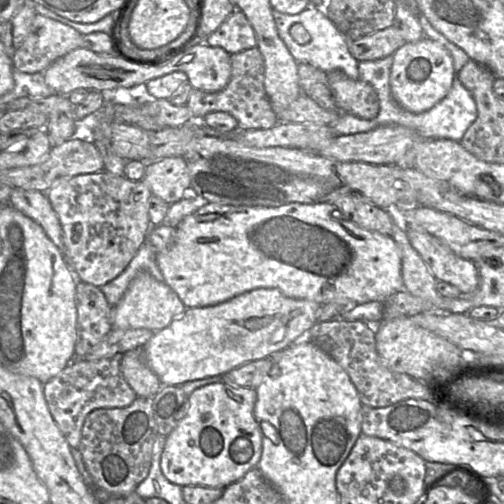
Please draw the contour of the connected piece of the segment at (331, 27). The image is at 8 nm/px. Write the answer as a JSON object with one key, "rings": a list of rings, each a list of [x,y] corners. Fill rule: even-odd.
{"rings":[[[310,6],[296,15],[283,14],[272,8],[272,14],[277,27],[278,35],[286,45],[297,63],[310,64],[326,73],[341,70],[353,80],[359,80],[357,61],[349,51],[349,39],[326,16],[323,8]],[[294,24],[301,24],[311,36],[309,43],[300,45],[290,35],[290,28]]]}

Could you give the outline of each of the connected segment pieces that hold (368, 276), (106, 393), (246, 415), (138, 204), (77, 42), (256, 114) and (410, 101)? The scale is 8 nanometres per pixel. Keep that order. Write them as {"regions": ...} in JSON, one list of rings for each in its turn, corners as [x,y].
{"regions":[[[[208,202],[182,219],[176,226],[174,244],[167,252],[157,252],[156,262],[164,277],[164,282],[177,293],[187,308],[214,306],[260,288],[278,289],[289,298],[309,300],[320,305],[336,303],[345,307],[357,306],[372,301],[382,303],[389,296],[403,290],[402,258],[395,240],[389,235],[365,230],[352,221],[342,219],[342,217],[337,208],[329,202],[315,204],[289,203],[278,207],[230,206]]],[[[119,355],[97,361],[72,361],[58,375],[43,384],[43,392],[52,417],[74,449],[79,447],[85,419],[92,411],[127,407],[137,398],[123,376]]],[[[224,381],[197,388],[189,396],[189,410],[166,437],[161,471],[170,482],[185,486],[226,488],[258,466],[263,441],[254,416],[257,392]]],[[[103,170],[56,183],[46,195],[62,227],[62,253],[78,281],[102,287],[125,270],[147,240],[152,193],[143,180],[132,181]]],[[[36,14],[29,32],[12,61],[24,73],[44,72],[51,64],[82,46],[82,34],[41,14]]],[[[258,47],[244,50],[230,56],[231,77],[227,86],[218,92],[204,92],[192,87],[185,104],[190,110],[194,121],[202,121],[211,112],[226,112],[238,122],[237,129],[270,129],[278,124],[278,118],[269,102],[264,88],[264,59]]],[[[428,37],[408,42],[393,54],[390,88],[395,101],[406,111],[425,112],[444,99],[452,88],[454,77],[453,58],[439,42]]]]}

